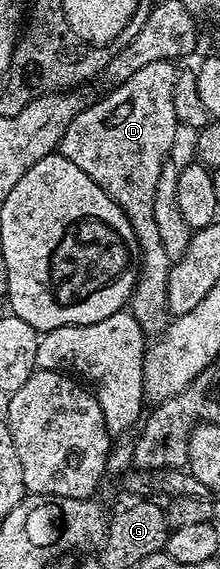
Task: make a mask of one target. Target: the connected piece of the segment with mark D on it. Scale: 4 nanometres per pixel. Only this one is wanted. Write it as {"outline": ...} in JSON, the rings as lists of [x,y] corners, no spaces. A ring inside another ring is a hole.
{"outline":[[[160,59],[143,65],[131,73],[127,81],[112,88],[110,95],[98,103],[82,106],[81,112],[67,125],[59,153],[79,165],[131,223],[137,238],[140,262],[133,296],[127,307],[139,321],[146,336],[156,337],[169,326],[171,316],[167,305],[167,277],[171,261],[163,249],[163,240],[155,222],[155,184],[159,182],[161,167],[170,158],[169,150],[177,139],[179,124],[175,117],[175,81],[179,74],[176,62]]]}

